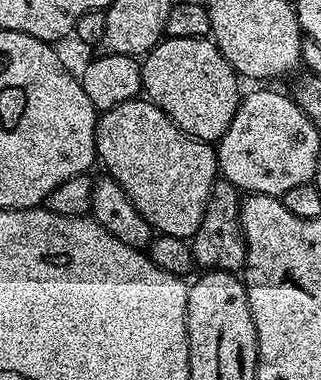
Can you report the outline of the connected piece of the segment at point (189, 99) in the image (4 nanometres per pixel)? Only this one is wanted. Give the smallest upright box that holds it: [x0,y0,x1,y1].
[140,36,242,142]

